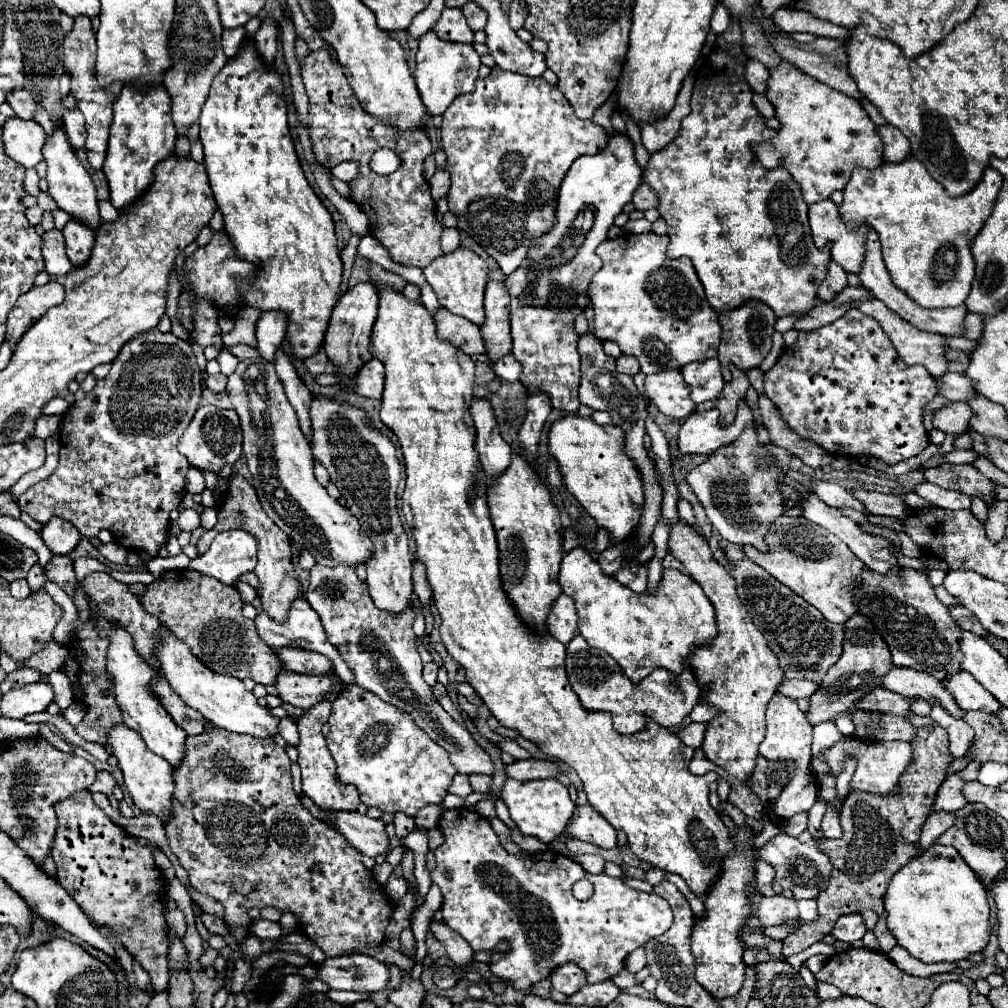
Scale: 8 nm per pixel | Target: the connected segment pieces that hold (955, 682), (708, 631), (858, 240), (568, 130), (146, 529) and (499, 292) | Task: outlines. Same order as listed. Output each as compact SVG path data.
M958 672L950 680L942 682L946 690L950 690L962 710L982 710L988 714L996 714L1002 706L1000 702L980 686L968 672Z
M582 548L566 552L560 566L558 584L576 602L578 632L592 646L606 650L638 684L656 668L680 674L686 668L692 648L710 644L718 634L716 612L704 590L680 570L664 570L664 580L656 594L636 594L614 578L602 574L598 562Z
M822 200L808 206L808 220L814 244L822 248L824 242L832 242L832 260L846 272L858 274L866 254L868 230L858 228L850 232L832 200Z
M492 68L486 78L476 80L476 90L458 96L442 118L442 148L448 156L448 172L452 180L448 192L450 212L456 214L458 228L468 232L508 276L526 258L530 242L552 228L558 188L570 164L580 156L603 150L608 134L592 120L574 116L564 94L544 78L530 78L500 68Z
M158 328L150 330L150 332L142 332L138 336L134 336L122 350L120 354L114 358L112 362L112 370L108 372L106 378L98 380L94 390L90 390L86 394L86 398L82 402L74 402L64 418L62 418L62 424L60 424L60 444L62 444L62 452L60 452L60 464L58 468L48 476L44 478L42 482L38 482L36 486L28 488L22 496L20 496L20 508L24 512L28 512L36 522L40 524L46 524L52 516L58 516L58 518L64 518L68 522L72 522L80 534L84 538L94 538L98 536L100 530L110 530L112 536L114 536L114 542L128 548L128 550L138 550L138 552L146 552L150 556L158 556L158 550L166 544L168 540L168 530L170 530L170 512L176 510L186 494L184 490L184 474L186 470L190 468L188 460L176 450L176 444L178 444L178 438L182 436L184 428L190 424L194 412L198 410L200 406L200 394L202 394L202 372L196 364L196 358L190 350L190 342L184 342L180 338L176 338L172 332L168 334L162 334Z
M488 280L486 284L486 322L482 324L482 336L488 350L488 360L494 362L500 356L510 354L512 336L510 336L510 294L504 282Z

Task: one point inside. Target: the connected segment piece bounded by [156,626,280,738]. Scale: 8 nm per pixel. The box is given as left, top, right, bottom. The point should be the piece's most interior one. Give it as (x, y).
(225, 702)

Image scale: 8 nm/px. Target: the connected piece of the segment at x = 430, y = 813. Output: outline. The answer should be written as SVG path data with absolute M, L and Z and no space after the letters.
M430 804L418 812L415 817L415 829L430 830L437 825L443 808L441 805Z

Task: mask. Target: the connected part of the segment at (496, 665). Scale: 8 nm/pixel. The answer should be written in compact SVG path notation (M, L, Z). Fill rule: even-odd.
M376 284L376 288L380 302L370 336L370 354L386 368L380 420L396 434L402 446L408 474L402 494L402 514L416 540L416 556L426 564L434 602L442 616L440 636L448 654L464 666L466 680L500 724L518 730L522 738L534 742L546 756L558 758L576 770L590 806L614 828L626 832L628 846L640 860L664 872L682 876L696 896L706 896L710 882L714 882L718 870L722 870L722 854L730 854L728 828L708 802L708 784L716 782L720 776L716 772L704 776L690 774L688 764L694 758L694 748L686 746L678 734L652 720L646 730L622 736L612 728L612 716L608 712L582 710L582 704L566 678L564 644L550 634L538 636L532 630L526 630L514 614L514 608L500 586L498 544L486 498L480 494L472 504L466 498L466 490L474 486L474 482L476 486L482 482L482 478L478 478L482 474L474 450L476 428L470 416L474 362L450 342L436 336L434 318L422 302L406 300L402 292L392 290L388 284Z

